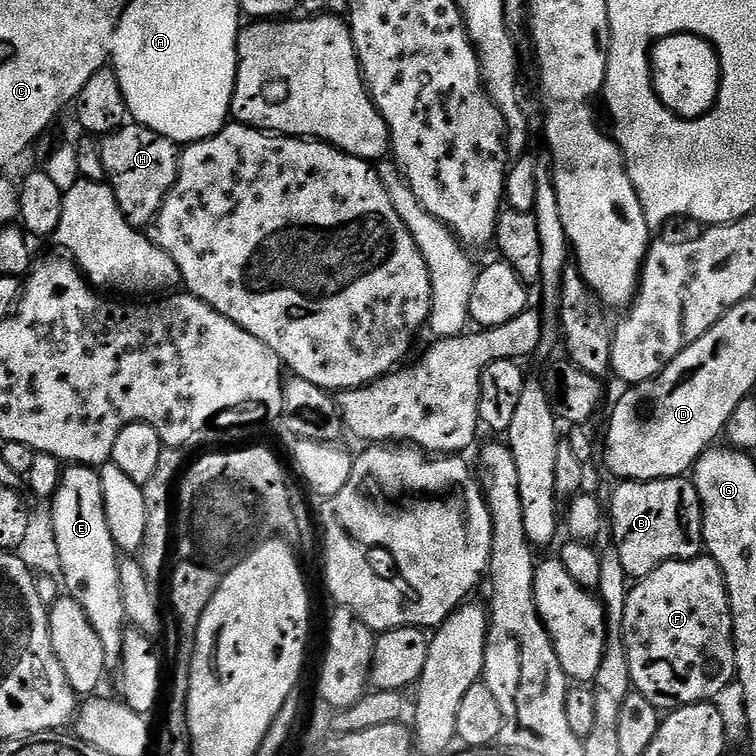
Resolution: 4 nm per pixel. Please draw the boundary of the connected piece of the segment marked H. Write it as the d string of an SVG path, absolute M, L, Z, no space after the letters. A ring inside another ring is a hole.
M129 122L99 141L106 182L118 198L118 206L135 228L147 229L162 210L164 199L180 172L180 152L173 140L146 126Z

